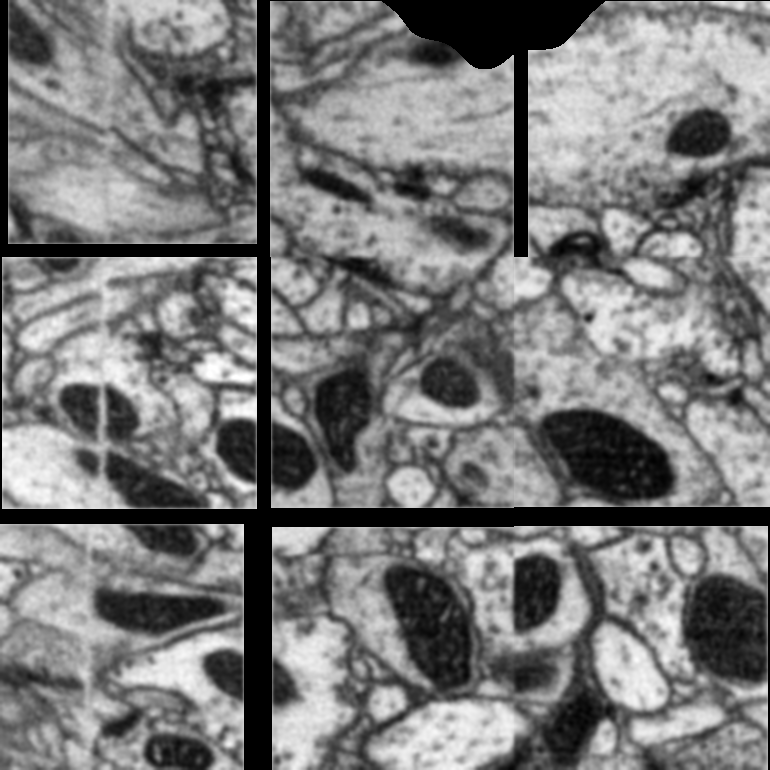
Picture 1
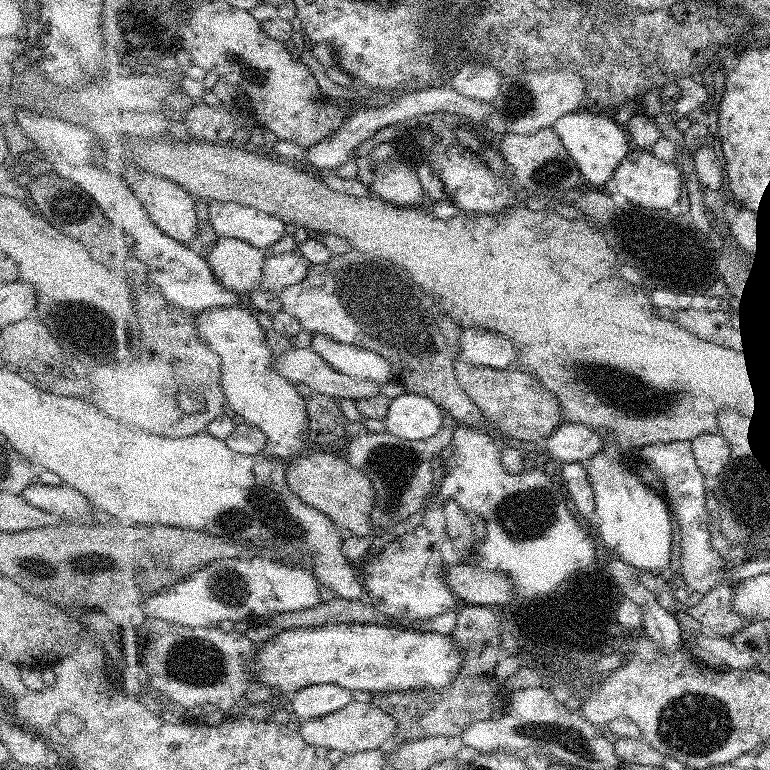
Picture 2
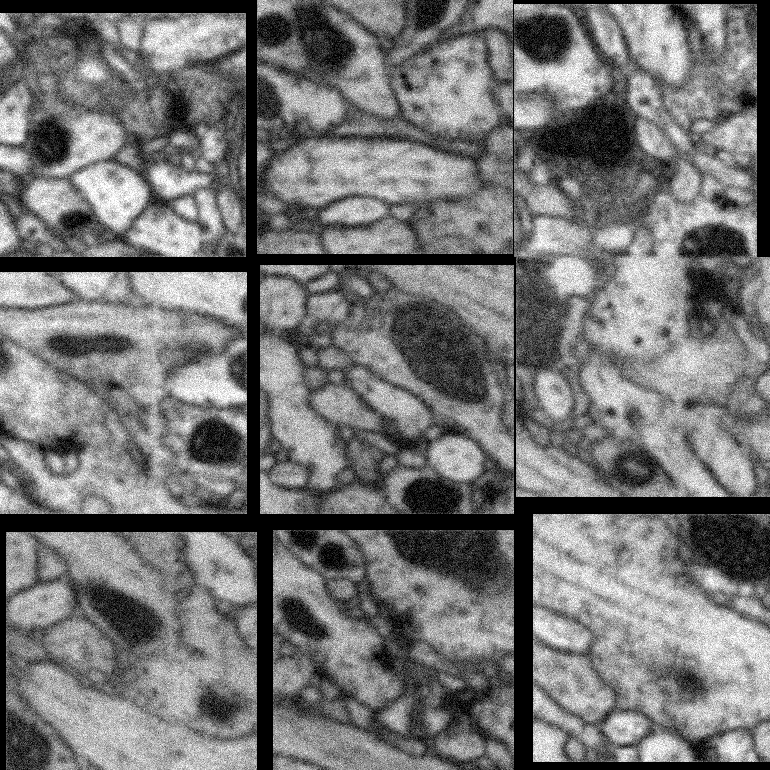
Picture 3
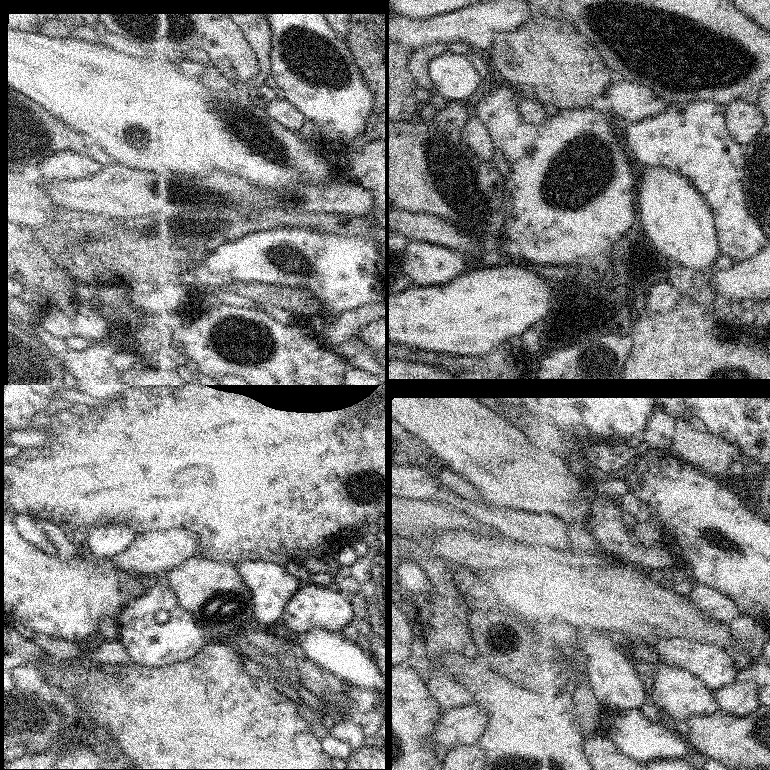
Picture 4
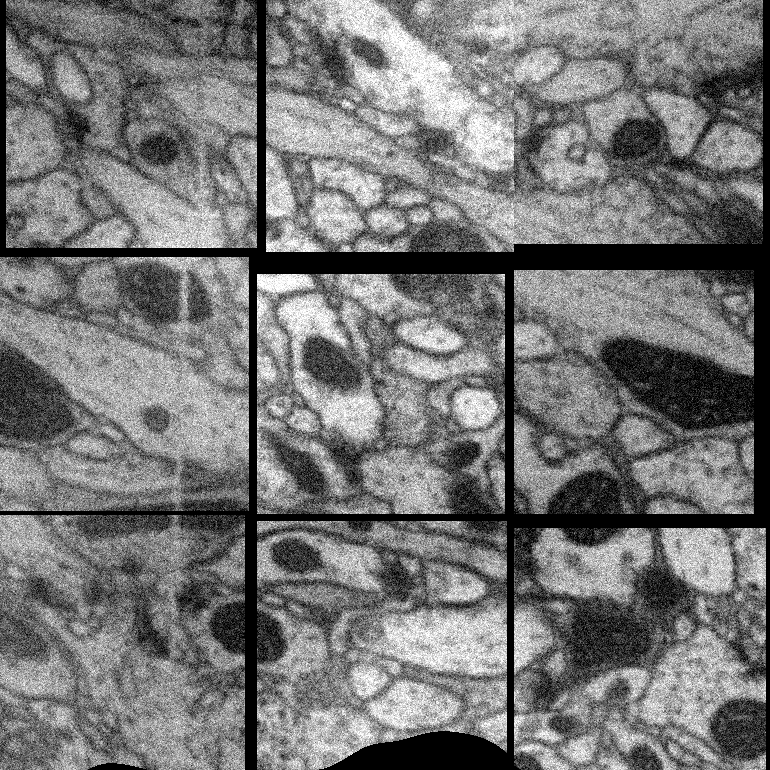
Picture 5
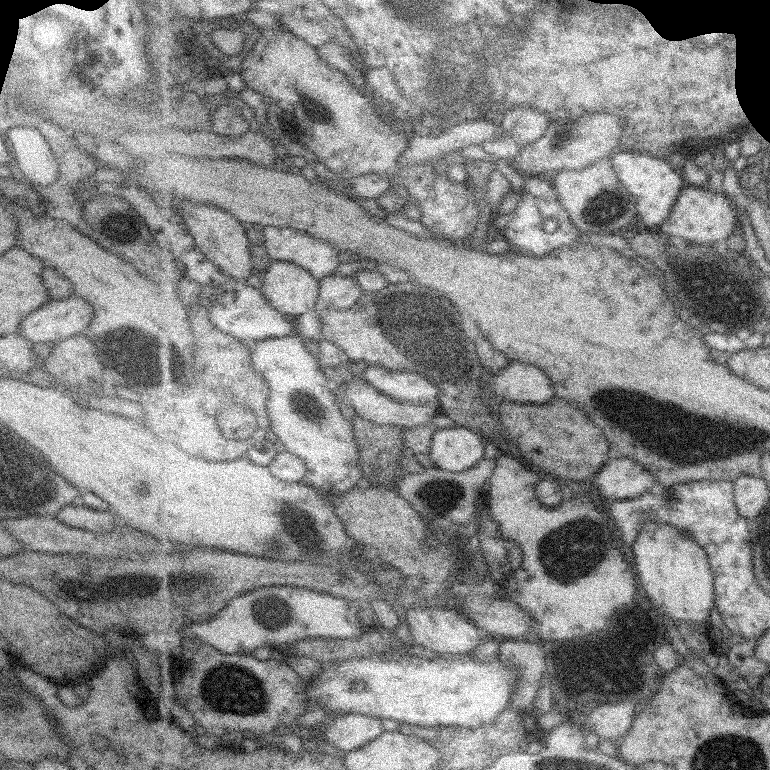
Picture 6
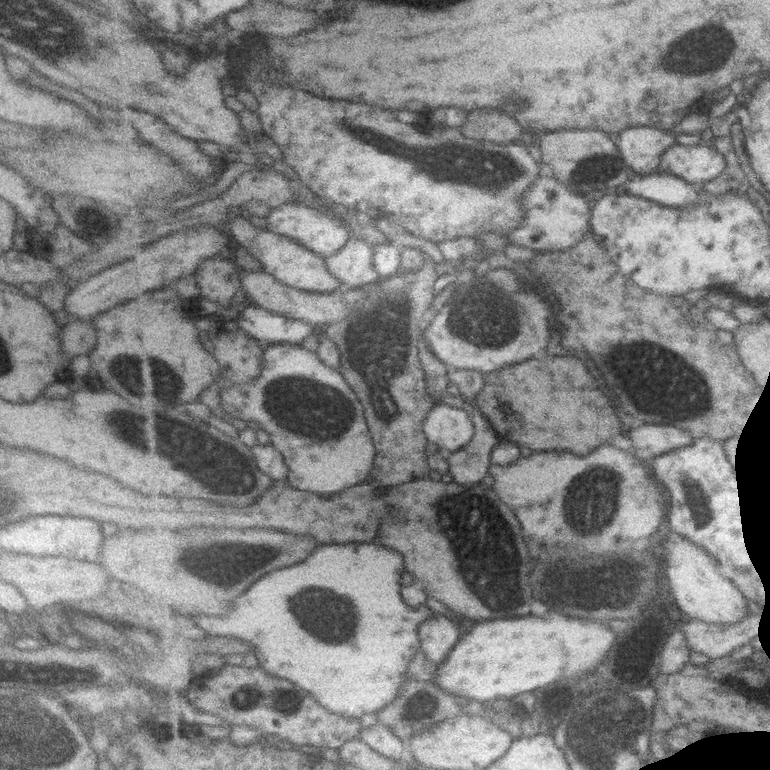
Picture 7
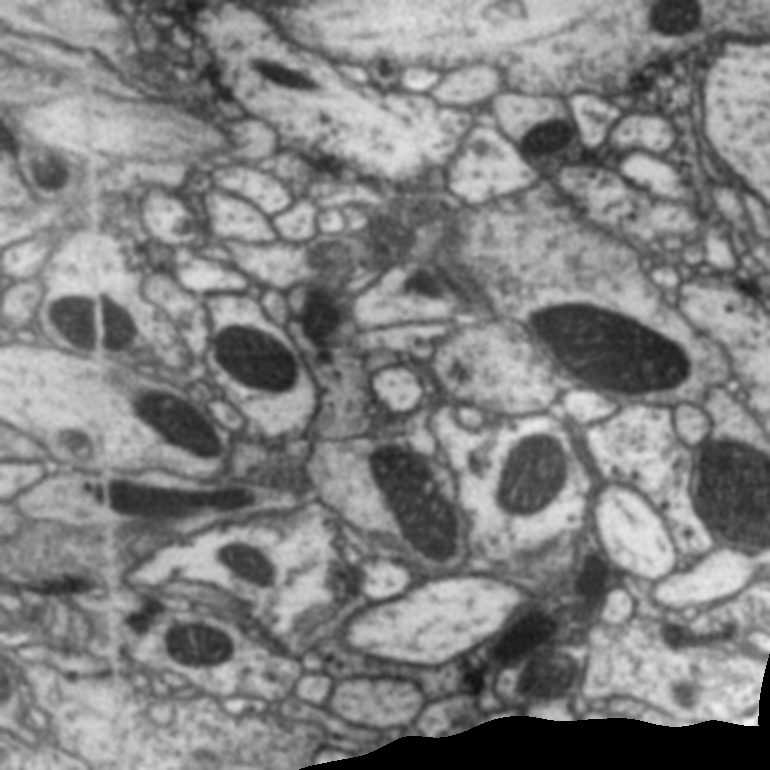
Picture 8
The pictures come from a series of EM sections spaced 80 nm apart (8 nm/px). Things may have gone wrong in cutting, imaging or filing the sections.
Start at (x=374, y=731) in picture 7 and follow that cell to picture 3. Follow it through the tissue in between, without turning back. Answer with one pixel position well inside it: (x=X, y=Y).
(x=356, y=212)

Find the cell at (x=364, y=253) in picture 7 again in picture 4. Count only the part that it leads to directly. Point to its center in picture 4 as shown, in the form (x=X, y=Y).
(x=741, y=699)

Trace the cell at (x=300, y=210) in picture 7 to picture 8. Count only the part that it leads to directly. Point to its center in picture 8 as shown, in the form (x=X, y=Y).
(x=273, y=197)

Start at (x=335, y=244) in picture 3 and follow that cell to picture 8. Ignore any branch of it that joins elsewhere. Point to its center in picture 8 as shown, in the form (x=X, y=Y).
(x=379, y=704)

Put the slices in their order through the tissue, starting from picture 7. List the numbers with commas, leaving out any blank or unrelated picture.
7, 1, 8, 4, 5, 6, 2, 3

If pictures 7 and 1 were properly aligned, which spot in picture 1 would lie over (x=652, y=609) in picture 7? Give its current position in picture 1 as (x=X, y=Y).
(x=584, y=699)

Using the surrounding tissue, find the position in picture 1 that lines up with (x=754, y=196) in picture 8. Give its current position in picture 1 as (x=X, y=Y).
(x=760, y=310)

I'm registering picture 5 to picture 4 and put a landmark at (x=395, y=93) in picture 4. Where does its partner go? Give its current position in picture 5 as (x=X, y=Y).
(x=418, y=424)

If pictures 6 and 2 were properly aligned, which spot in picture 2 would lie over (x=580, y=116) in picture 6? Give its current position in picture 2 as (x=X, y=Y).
(x=528, y=80)

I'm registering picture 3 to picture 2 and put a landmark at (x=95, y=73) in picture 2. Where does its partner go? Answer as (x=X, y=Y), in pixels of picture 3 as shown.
(x=664, y=336)

